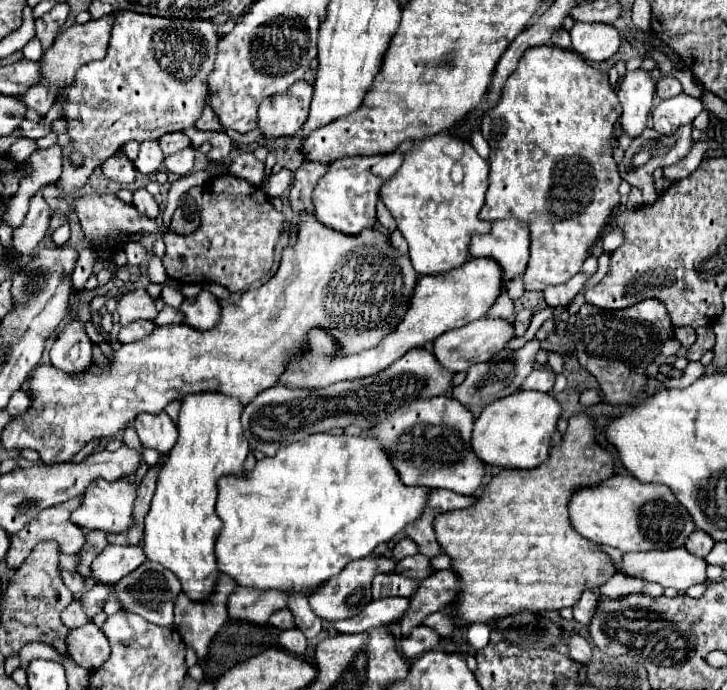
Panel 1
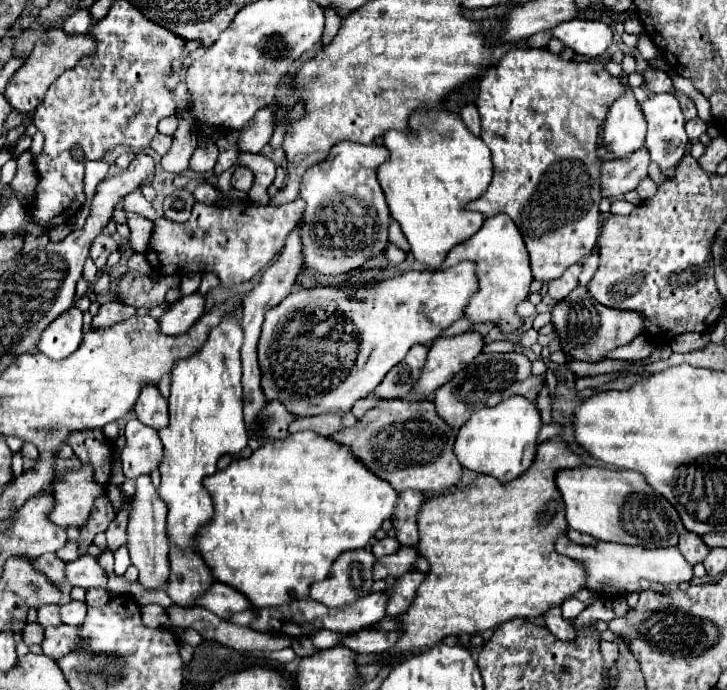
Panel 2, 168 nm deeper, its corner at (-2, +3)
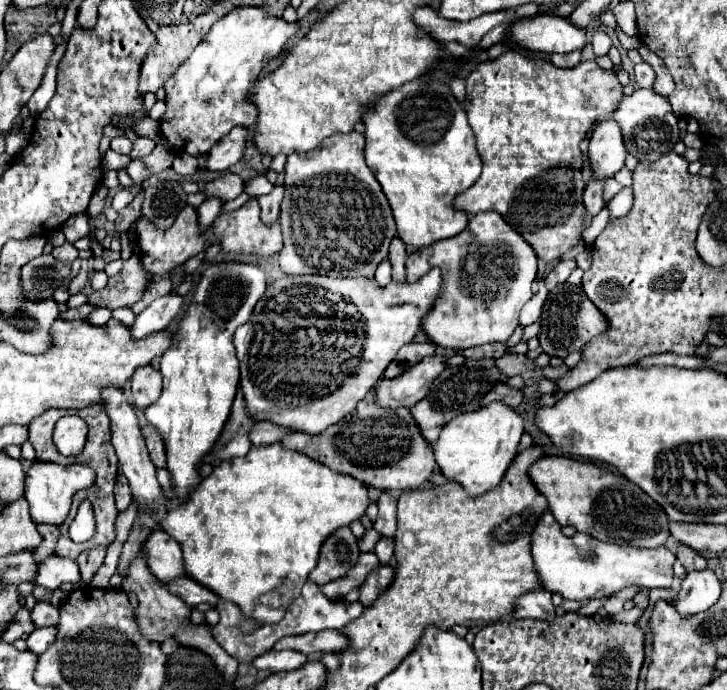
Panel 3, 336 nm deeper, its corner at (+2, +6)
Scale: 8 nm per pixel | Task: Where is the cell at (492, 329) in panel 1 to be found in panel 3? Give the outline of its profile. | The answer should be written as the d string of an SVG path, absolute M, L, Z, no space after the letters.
M438 354L426 356L422 362L414 364L412 368L408 368L408 372L400 374L398 378L382 380L376 386L376 402L388 408L398 408L398 406L412 408L430 392L436 376L444 372L446 362L448 356L438 356Z

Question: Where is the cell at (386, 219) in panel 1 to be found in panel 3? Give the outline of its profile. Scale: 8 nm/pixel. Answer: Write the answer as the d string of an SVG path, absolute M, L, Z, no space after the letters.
M396 236L390 242L390 262L392 262L392 278L394 280L404 280L406 272L404 272L404 262L406 262L406 244Z

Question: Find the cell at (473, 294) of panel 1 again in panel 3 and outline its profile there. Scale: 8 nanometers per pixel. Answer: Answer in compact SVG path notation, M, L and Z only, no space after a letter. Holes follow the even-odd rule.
M432 268L416 282L390 282L380 288L374 278L330 278L330 276L284 276L274 280L252 316L234 334L236 354L240 360L240 386L248 404L248 414L256 420L270 420L290 426L298 432L322 432L348 416L360 400L376 386L386 366L398 350L412 342L422 330L422 320L432 310L442 292L442 272ZM364 322L366 338L360 346L360 324Z

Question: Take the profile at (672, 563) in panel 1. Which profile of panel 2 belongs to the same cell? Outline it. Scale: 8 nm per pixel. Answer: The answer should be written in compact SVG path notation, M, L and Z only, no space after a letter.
M560 535L556 541L556 551L560 555L566 555L570 559L576 559L584 571L586 571L586 589L600 593L600 597L614 595L620 591L632 593L638 589L638 583L642 579L648 579L650 583L674 583L680 585L684 581L692 579L692 565L680 555L678 547L668 547L668 549L644 549L644 547L632 547L632 545L620 545L620 543L604 543L604 541L594 541L590 545L580 545L568 539L568 535Z

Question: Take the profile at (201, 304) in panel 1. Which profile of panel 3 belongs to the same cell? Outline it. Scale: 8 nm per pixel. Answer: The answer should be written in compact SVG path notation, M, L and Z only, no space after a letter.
M168 294L158 300L154 300L146 310L142 310L134 324L132 324L132 336L144 338L152 332L166 330L168 324L182 312L184 298L178 294Z

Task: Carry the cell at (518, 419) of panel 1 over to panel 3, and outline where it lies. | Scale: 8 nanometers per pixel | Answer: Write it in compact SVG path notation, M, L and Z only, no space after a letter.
M492 402L474 412L458 414L444 428L434 444L436 462L444 476L464 484L468 494L480 496L500 484L512 460L518 454L520 436L524 434L522 416L504 402Z

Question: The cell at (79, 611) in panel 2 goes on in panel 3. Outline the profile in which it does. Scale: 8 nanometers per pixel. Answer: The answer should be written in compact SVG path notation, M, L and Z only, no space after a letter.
M38 600L34 610L32 610L32 622L36 628L44 628L44 626L56 626L60 620L60 608L50 604L50 602L44 602L44 600Z

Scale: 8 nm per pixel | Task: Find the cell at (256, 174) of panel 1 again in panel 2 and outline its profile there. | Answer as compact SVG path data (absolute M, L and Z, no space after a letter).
M240 167L240 169L236 169L236 173L232 175L232 181L230 181L230 183L232 183L232 189L250 191L252 181L254 181L252 171L250 171L250 169L246 169L246 167Z

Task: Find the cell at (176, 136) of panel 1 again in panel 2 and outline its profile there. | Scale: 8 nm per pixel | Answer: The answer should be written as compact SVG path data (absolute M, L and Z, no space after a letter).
M158 133L156 135L156 139L152 139L152 143L150 143L150 147L162 157L162 155L166 155L168 153L168 147L170 147L170 143L172 143L172 137L168 137L168 135L162 135L162 133Z

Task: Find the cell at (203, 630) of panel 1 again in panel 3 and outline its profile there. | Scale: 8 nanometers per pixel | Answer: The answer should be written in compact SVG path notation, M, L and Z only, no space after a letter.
M156 532L156 536L148 538L148 566L152 568L154 576L164 582L186 574L180 544L164 532Z

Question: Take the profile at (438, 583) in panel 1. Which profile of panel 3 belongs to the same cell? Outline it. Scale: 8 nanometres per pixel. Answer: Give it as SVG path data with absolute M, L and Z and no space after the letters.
M382 566L376 572L372 572L372 576L368 576L368 580L362 584L360 588L360 602L364 606L372 606L394 582L396 570L392 566Z

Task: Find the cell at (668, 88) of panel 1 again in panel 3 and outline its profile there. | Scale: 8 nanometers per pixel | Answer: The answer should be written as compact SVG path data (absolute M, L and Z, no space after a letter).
M640 62L640 64L634 66L634 80L642 88L652 88L654 86L654 80L656 80L656 72L652 70L650 64Z

